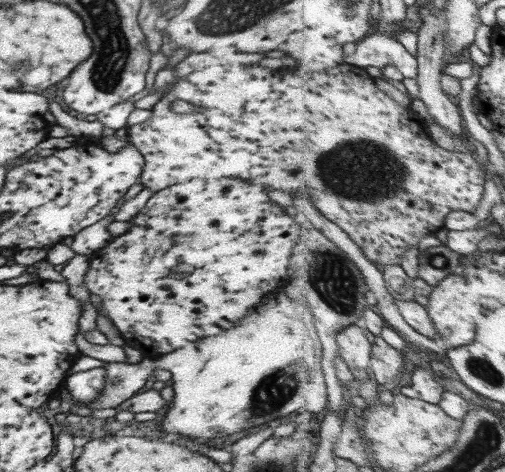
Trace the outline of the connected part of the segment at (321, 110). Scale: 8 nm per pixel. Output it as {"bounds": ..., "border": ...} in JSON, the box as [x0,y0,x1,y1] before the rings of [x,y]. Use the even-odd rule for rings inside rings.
{"bounds":[83,64,487,358],"border":[[[341,64],[327,72],[297,72],[291,74],[287,70],[265,70],[265,68],[237,68],[237,66],[207,66],[203,70],[191,72],[180,78],[151,108],[149,119],[126,128],[126,136],[141,154],[143,168],[138,182],[148,188],[151,196],[133,218],[125,234],[114,236],[110,241],[90,257],[88,269],[84,276],[83,286],[89,294],[101,299],[99,313],[111,320],[119,331],[126,346],[139,350],[142,358],[157,358],[175,349],[181,349],[200,338],[214,335],[219,331],[233,328],[235,320],[249,313],[263,297],[270,295],[275,289],[283,288],[288,282],[286,273],[288,256],[295,243],[301,238],[300,220],[288,209],[284,200],[291,193],[311,195],[314,205],[329,219],[336,222],[363,249],[366,257],[378,264],[402,264],[401,255],[409,246],[417,246],[421,238],[431,236],[446,226],[448,213],[453,210],[475,212],[479,206],[487,174],[483,164],[474,153],[451,152],[439,146],[426,129],[428,119],[420,119],[415,110],[409,106],[401,106],[377,88],[375,80],[367,74],[363,67]],[[173,100],[183,100],[201,108],[199,113],[175,113],[169,109]],[[263,188],[280,190],[281,199],[270,196]]]}

